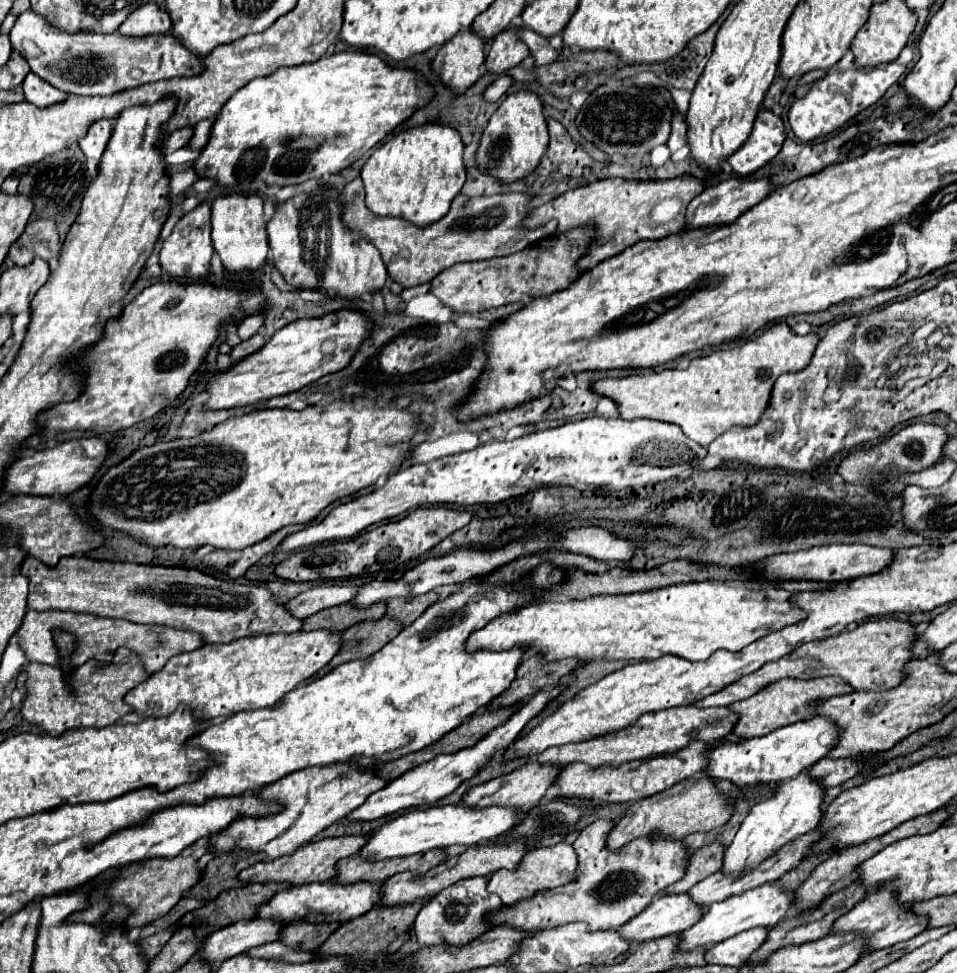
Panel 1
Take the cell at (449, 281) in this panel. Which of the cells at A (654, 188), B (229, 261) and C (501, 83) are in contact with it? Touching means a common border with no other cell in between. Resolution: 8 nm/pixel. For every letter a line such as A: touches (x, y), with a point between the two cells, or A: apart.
A: touches (584, 252)
B: apart
C: apart

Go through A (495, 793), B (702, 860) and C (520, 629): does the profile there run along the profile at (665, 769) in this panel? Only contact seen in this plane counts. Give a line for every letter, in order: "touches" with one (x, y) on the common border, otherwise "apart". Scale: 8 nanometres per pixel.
A: touches (558, 774)
B: apart
C: apart

